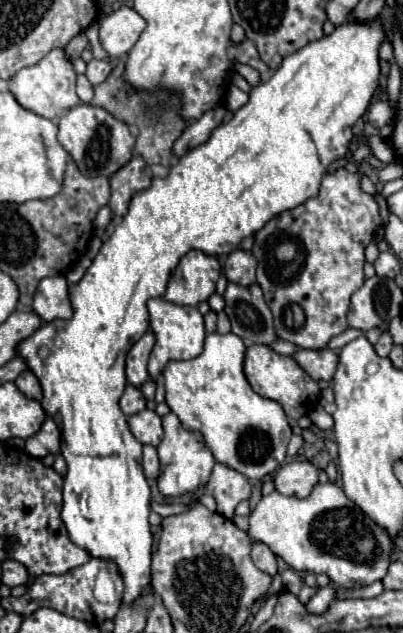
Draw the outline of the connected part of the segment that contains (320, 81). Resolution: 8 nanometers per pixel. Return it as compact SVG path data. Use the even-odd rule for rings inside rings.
M374 17L372 21L348 19L346 23L336 25L330 35L324 35L322 39L310 41L308 45L304 45L302 49L298 49L296 53L284 57L284 61L274 71L274 75L266 83L260 83L260 85L256 85L250 91L250 101L244 107L240 107L228 123L222 123L220 127L216 127L212 131L208 143L204 143L204 145L200 145L196 149L190 149L184 157L180 157L178 163L172 165L172 171L170 171L170 177L168 179L154 179L152 185L146 191L140 191L140 193L136 193L132 197L130 209L128 209L126 217L122 219L122 223L116 227L116 231L110 235L110 239L102 245L100 253L92 259L92 265L88 267L86 275L76 285L70 287L70 301L72 301L72 309L74 309L72 319L68 319L68 321L56 319L56 321L50 321L50 323L42 323L42 327L34 335L30 335L28 339L24 339L18 345L18 355L26 359L28 367L34 371L34 375L38 377L38 381L42 385L42 391L44 391L42 407L48 413L48 417L52 417L58 423L60 433L62 433L62 439L66 443L62 447L62 457L66 459L66 465L68 465L68 473L64 477L62 521L64 521L66 529L68 529L68 537L70 537L70 541L74 545L78 545L80 549L86 549L90 553L90 557L112 561L112 563L118 565L120 575L124 579L124 597L122 597L122 603L124 605L132 605L132 601L136 601L136 597L140 597L140 593L144 593L144 589L150 589L152 587L152 569L150 569L150 563L152 563L152 533L150 533L150 523L148 523L148 515L150 515L150 487L148 487L146 477L144 477L144 471L142 471L142 443L138 443L136 437L130 433L128 423L126 423L126 415L120 411L120 405L118 405L118 399L120 399L120 395L124 393L124 387L126 387L126 375L124 375L126 353L130 351L130 347L150 327L146 301L152 299L152 297L162 297L164 295L164 289L168 287L168 281L172 277L172 269L176 269L180 257L184 253L188 253L190 249L204 251L206 255L216 255L216 253L228 255L228 253L236 251L238 243L244 237L254 235L274 215L280 215L282 211L300 205L310 195L316 195L316 189L320 187L320 181L326 175L328 167L336 159L346 157L346 153L350 151L350 143L354 139L352 127L354 127L354 123L360 117L364 117L368 113L370 101L374 99L374 95L376 95L376 91L380 87L380 83L378 83L378 79L380 79L380 57L378 57L378 51L380 51L380 45L384 41L386 41L386 31L384 31L384 23L382 23L380 17ZM42 345L46 345L46 347L52 349L52 353L50 353L50 357L46 361L38 357L38 347L42 347Z

